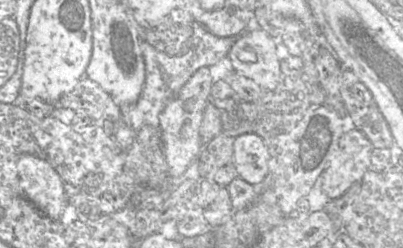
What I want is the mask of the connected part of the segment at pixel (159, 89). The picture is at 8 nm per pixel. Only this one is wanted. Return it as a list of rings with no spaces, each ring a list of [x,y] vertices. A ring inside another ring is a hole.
[[[197,20],[192,21],[194,30],[191,48],[184,55],[170,56],[155,49],[146,41],[142,41],[142,53],[145,62],[145,82],[139,98],[128,111],[128,125],[136,133],[144,125],[159,128],[159,114],[166,105],[178,94],[192,75],[201,67],[210,67],[220,59],[227,57],[239,36],[219,37]]]

